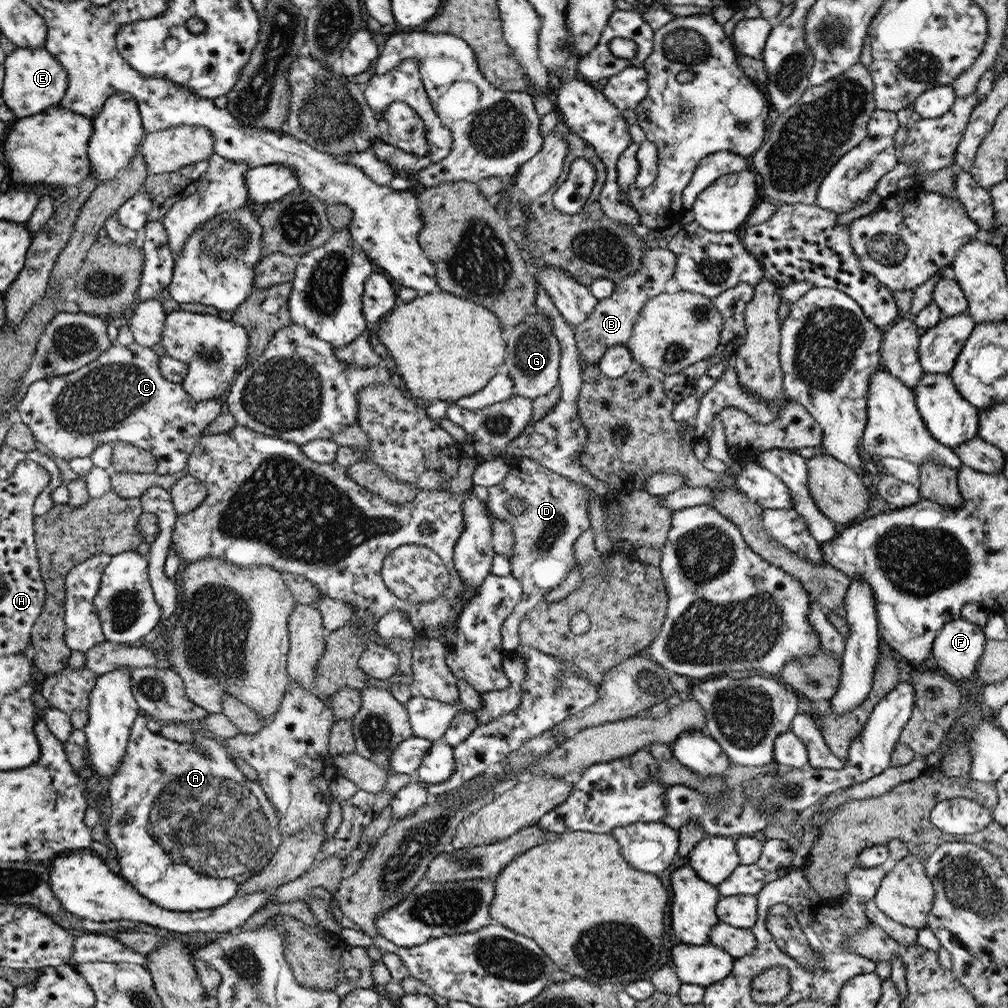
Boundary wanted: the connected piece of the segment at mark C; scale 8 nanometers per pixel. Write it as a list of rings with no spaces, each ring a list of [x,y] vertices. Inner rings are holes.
[[[136,341],[130,346],[114,343],[94,362],[70,374],[34,381],[17,404],[22,423],[28,425],[39,446],[68,462],[92,455],[104,443],[127,443],[150,452],[158,460],[154,474],[184,472],[204,429],[222,414],[222,406],[216,399],[199,401],[188,394],[180,383],[172,382],[162,373],[159,360],[150,347],[140,346]]]

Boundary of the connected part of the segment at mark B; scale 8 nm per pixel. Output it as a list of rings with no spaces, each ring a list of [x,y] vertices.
[[[650,249],[644,254],[644,262],[634,274],[615,283],[614,292],[597,302],[592,314],[575,327],[577,349],[583,365],[594,366],[602,358],[608,347],[626,345],[632,336],[633,326],[644,305],[655,296],[665,292],[666,282],[674,274],[676,255],[667,249]]]

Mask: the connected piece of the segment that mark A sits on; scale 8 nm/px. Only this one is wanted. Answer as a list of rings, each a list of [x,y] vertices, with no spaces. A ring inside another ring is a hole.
[[[140,712],[140,715],[135,718],[134,725],[131,728],[130,741],[127,745],[127,753],[121,761],[119,772],[110,778],[109,783],[112,812],[110,820],[108,820],[107,836],[114,844],[115,854],[121,866],[120,874],[123,874],[125,879],[138,888],[140,894],[145,895],[166,910],[195,913],[196,911],[215,909],[226,905],[231,898],[237,896],[236,890],[239,890],[242,885],[260,873],[271,862],[272,857],[279,852],[283,836],[280,834],[280,818],[276,806],[270,801],[262,783],[257,780],[252,782],[246,780],[244,774],[236,768],[236,764],[228,758],[220,740],[207,736],[199,728],[199,725],[193,726],[194,743],[190,745],[190,743],[173,742],[171,739],[164,738],[163,735],[151,731],[146,725],[147,720],[148,717],[143,712]],[[200,745],[203,746],[205,752],[197,750]]]

